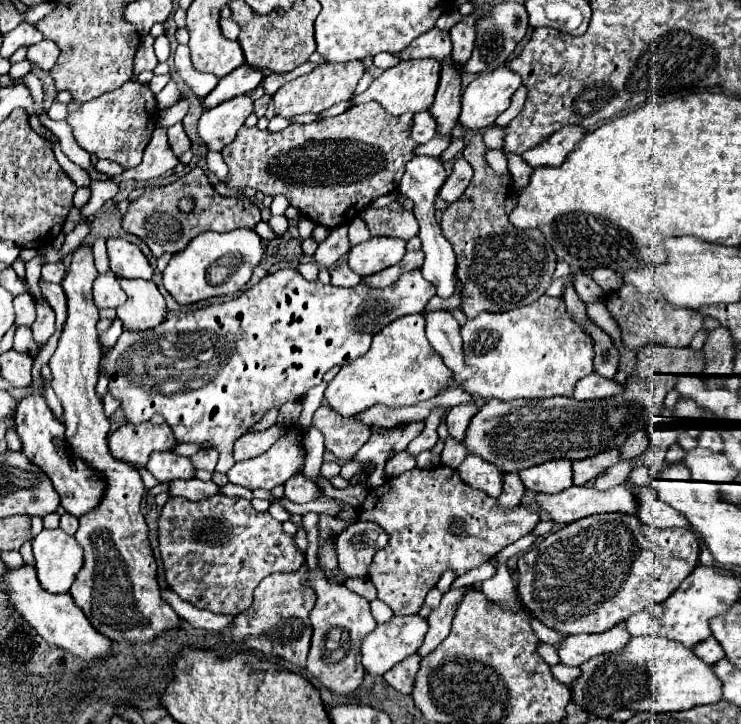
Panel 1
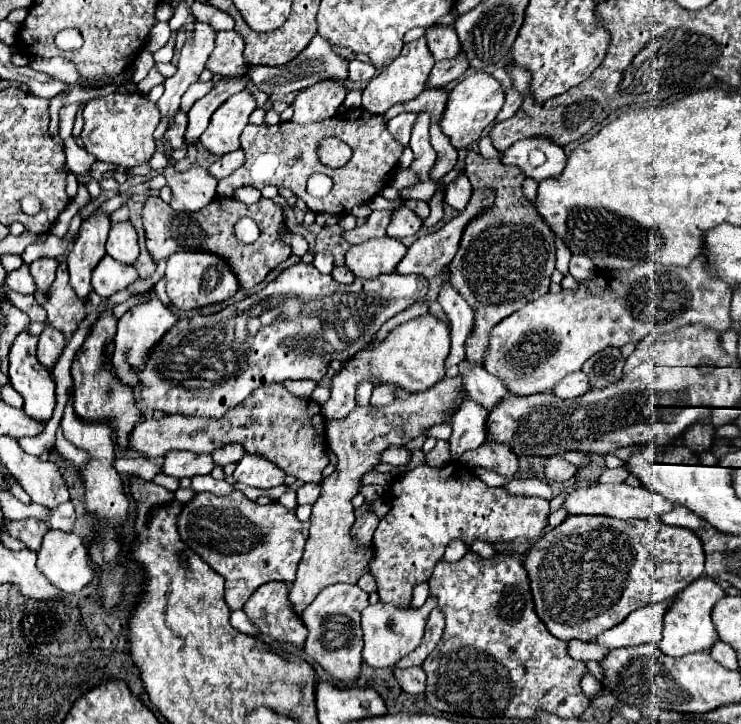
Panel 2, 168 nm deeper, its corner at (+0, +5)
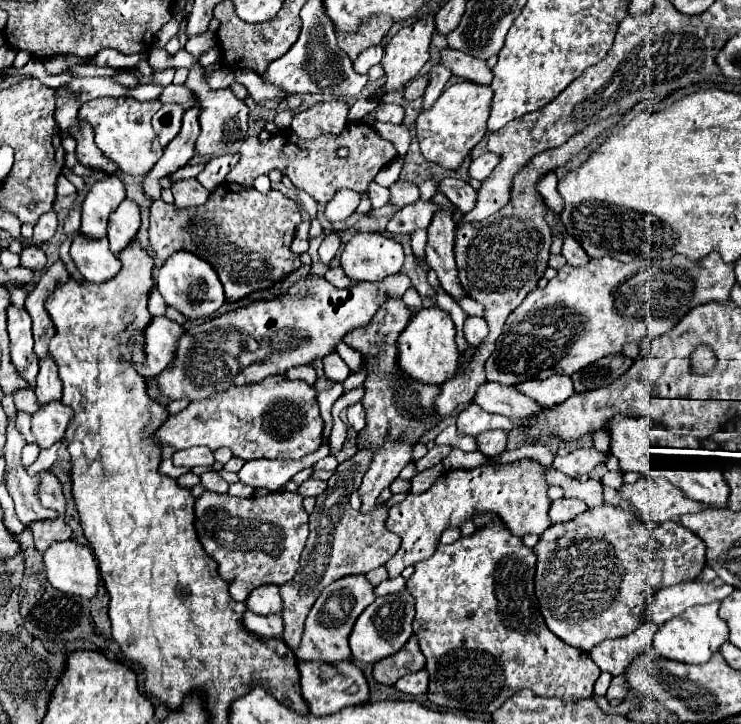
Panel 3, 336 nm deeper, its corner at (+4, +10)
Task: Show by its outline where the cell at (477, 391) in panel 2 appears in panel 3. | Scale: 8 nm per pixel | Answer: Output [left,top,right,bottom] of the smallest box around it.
[474,383,542,425]

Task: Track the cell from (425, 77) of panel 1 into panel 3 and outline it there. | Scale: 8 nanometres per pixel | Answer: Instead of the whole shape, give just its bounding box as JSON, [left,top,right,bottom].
[382,15,434,91]

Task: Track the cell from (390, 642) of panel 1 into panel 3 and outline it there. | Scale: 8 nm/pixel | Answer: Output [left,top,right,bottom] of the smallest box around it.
[350,589,414,663]

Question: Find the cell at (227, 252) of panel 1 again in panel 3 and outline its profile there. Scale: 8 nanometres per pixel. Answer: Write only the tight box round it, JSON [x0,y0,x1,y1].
[156,251,226,319]

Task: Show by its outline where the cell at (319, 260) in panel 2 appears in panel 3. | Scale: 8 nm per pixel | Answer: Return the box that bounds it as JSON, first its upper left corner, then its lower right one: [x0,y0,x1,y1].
[320,233,340,263]

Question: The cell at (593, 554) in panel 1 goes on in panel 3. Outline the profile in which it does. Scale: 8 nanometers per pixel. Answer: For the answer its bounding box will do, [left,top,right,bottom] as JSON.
[534,503,706,653]

